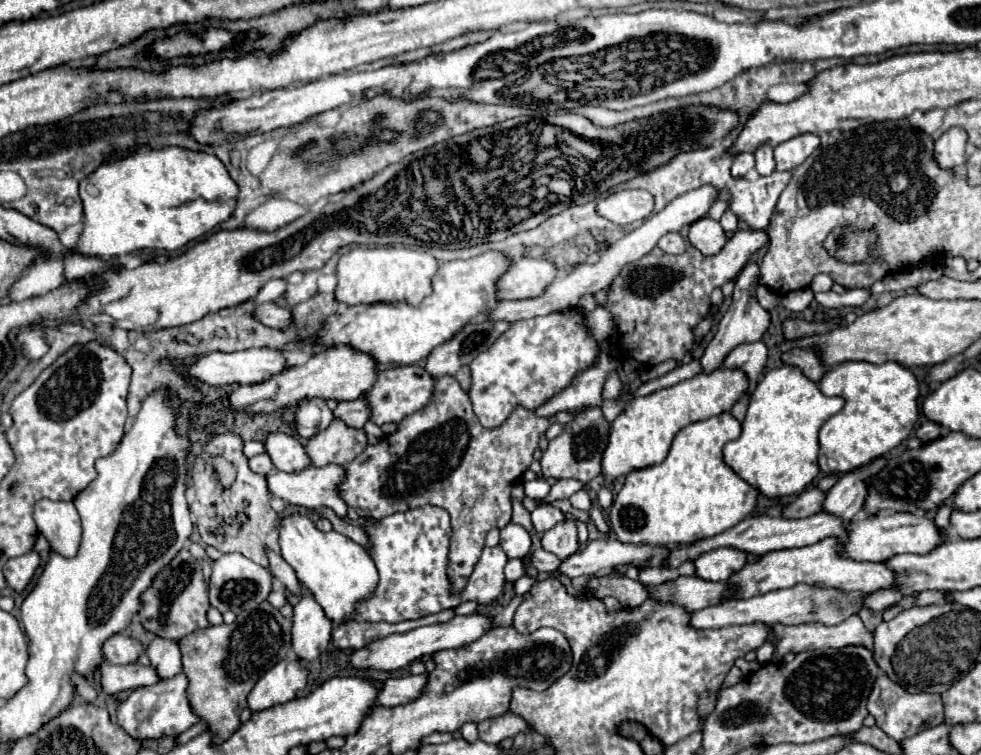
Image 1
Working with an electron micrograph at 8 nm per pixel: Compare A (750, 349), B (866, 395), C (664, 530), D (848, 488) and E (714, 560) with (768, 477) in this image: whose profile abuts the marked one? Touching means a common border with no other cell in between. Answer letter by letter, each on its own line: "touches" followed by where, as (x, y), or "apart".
A: touches (756, 383)
B: touches (826, 421)
C: touches (733, 469)
D: apart
E: apart

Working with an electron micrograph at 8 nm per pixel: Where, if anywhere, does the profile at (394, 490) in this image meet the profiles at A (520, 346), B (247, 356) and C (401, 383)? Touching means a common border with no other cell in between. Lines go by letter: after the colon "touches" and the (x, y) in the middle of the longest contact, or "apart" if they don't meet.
A: touches (500, 425)
B: apart
C: touches (423, 406)

